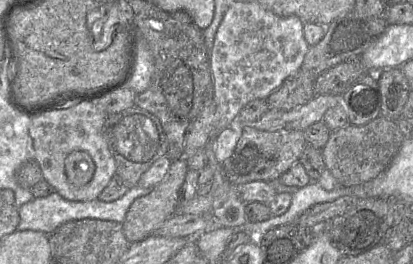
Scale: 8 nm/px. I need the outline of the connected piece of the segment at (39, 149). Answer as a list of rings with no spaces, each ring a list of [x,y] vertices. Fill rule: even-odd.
[[[83,102],[67,109],[30,117],[29,137],[34,151],[33,161],[41,169],[43,179],[64,199],[79,202],[95,200],[116,174],[116,162],[103,135],[106,116],[95,102]],[[73,151],[85,151],[95,164],[92,180],[82,187],[72,185],[65,173],[65,159]]]

